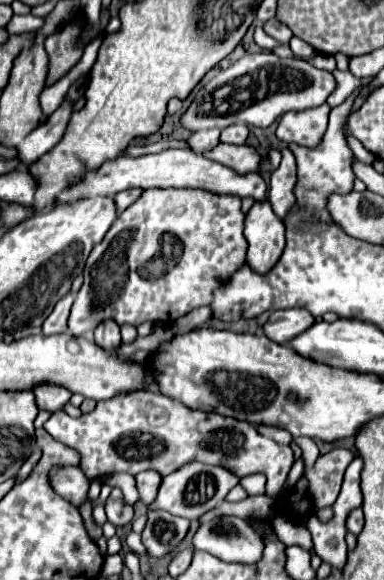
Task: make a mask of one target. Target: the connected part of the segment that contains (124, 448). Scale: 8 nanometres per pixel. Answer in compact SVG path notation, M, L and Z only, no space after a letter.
M131 393L129 397L117 397L117 401L99 401L91 413L77 419L63 411L53 413L45 423L45 431L81 453L81 469L89 479L115 471L137 475L149 469L165 477L185 463L199 461L221 465L239 479L251 473L263 473L267 475L267 495L277 497L295 463L289 445L279 445L259 435L253 423L189 409L163 393Z

